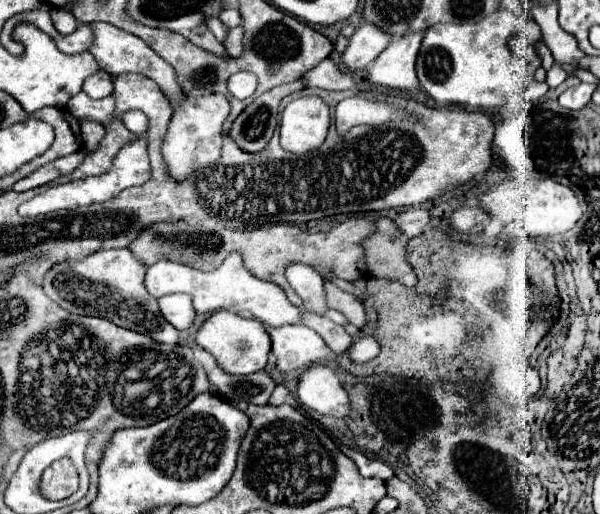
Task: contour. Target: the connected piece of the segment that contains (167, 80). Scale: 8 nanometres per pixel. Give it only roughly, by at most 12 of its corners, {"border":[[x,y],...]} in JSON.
{"border":[[91,23],[89,53],[103,71],[143,73],[183,99],[173,67],[143,39]]}

